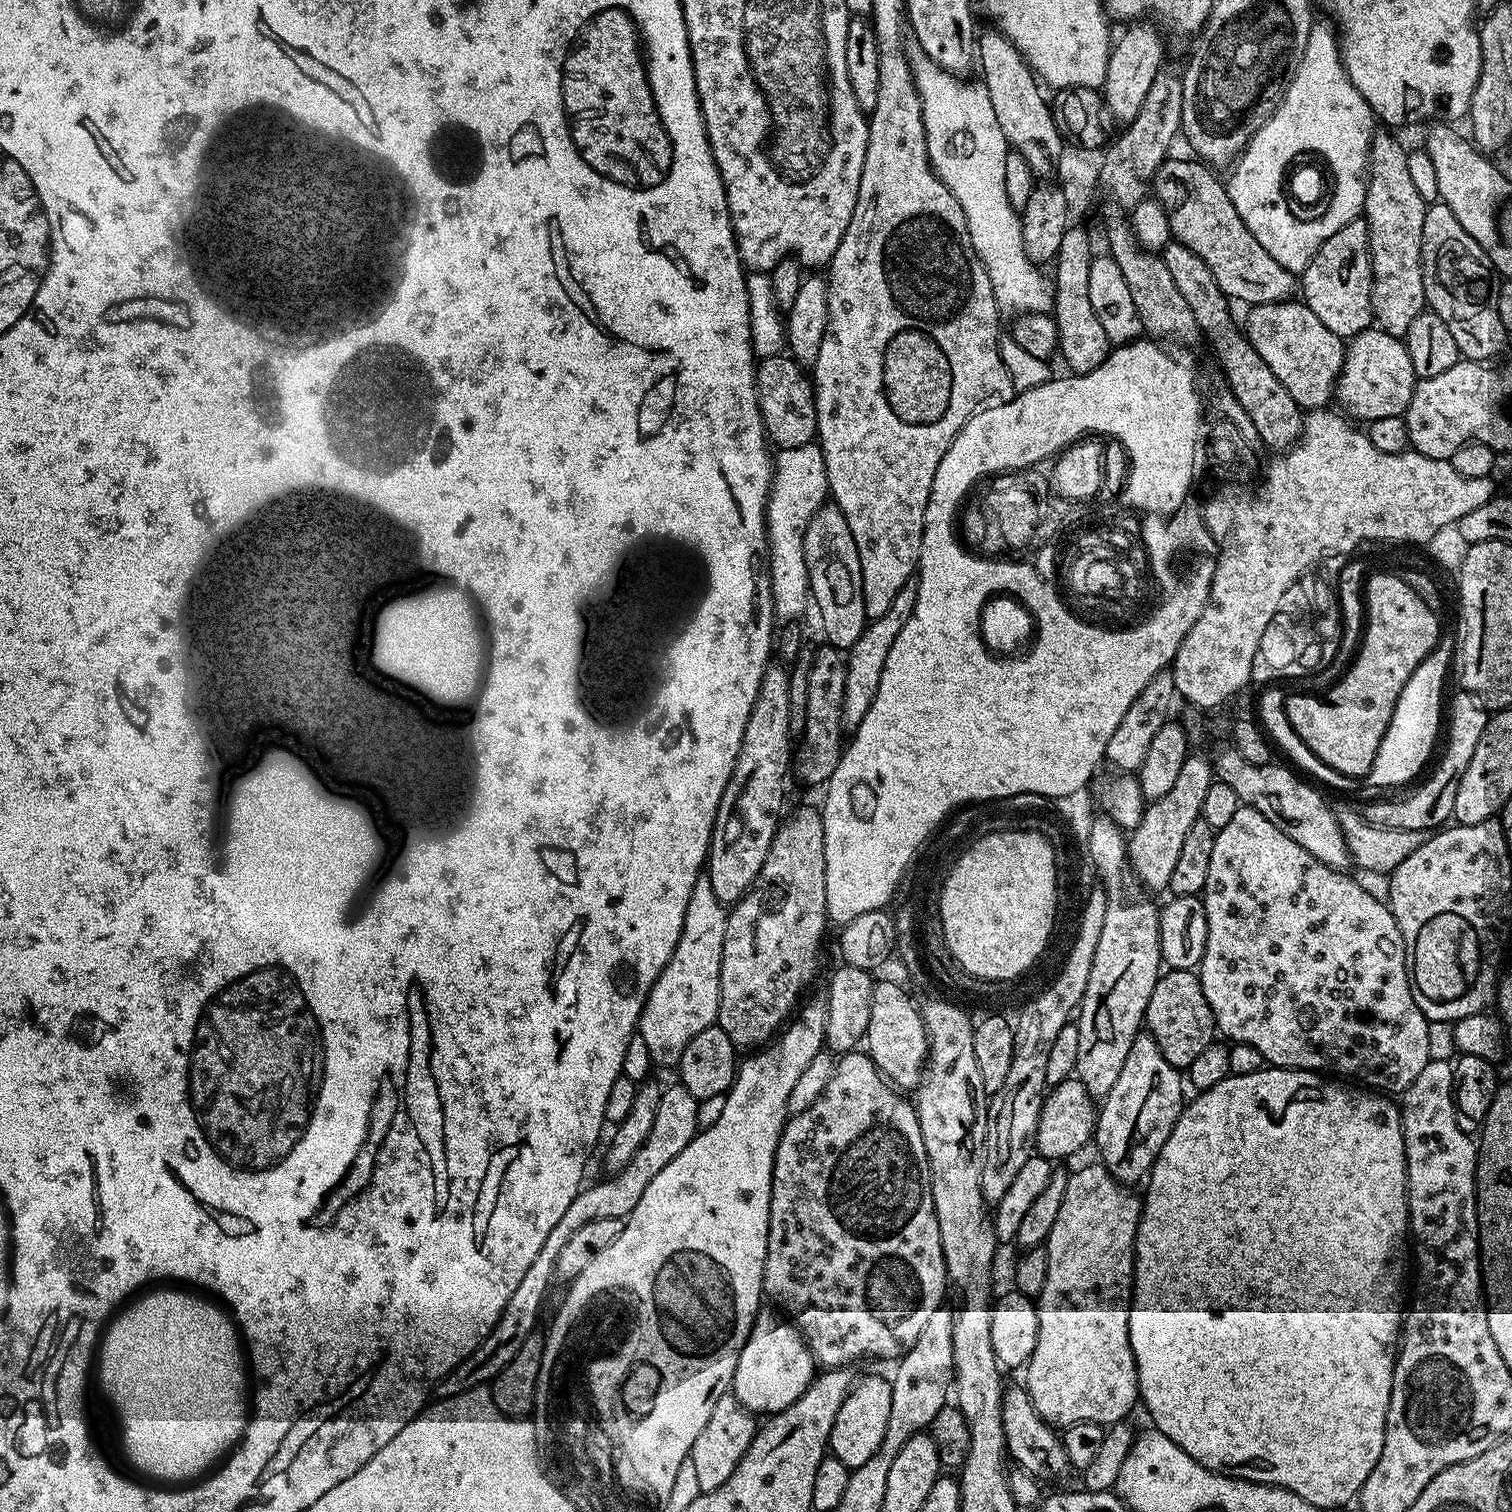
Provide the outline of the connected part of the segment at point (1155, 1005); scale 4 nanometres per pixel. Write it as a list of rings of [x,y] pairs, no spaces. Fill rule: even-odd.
[[[1168,970],[1161,975],[1154,986],[1154,994],[1150,994],[1150,1002],[1144,1015],[1147,1035],[1158,1042],[1158,1050],[1162,1050],[1162,1058],[1170,1062],[1178,1070],[1187,1070],[1206,1050],[1206,1046],[1214,1043],[1218,1029],[1216,1019],[1210,1010],[1210,1002],[1206,1002],[1206,994],[1202,994],[1199,975],[1195,971],[1177,972]]]

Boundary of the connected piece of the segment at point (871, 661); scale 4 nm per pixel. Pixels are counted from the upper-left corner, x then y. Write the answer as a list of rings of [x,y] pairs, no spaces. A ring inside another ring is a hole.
[[[915,579],[907,580],[894,594],[894,602],[890,602],[890,610],[882,614],[882,618],[871,621],[865,627],[862,638],[854,642],[852,648],[846,652],[846,690],[844,691],[844,726],[845,729],[854,730],[866,718],[866,710],[874,702],[874,694],[878,690],[878,682],[882,682],[882,670],[886,666],[886,654],[890,646],[894,646],[894,638],[902,634],[902,626],[910,618],[914,610],[914,602],[918,598],[918,586]]]

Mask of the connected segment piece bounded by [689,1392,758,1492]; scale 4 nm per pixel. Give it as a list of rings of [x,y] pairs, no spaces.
[[[731,1392],[718,1398],[709,1421],[695,1438],[689,1452],[689,1459],[694,1465],[695,1473],[697,1473],[701,1492],[713,1492],[718,1486],[722,1486],[722,1483],[726,1482],[730,1474],[737,1468],[738,1462],[756,1436],[758,1424],[757,1421],[754,1422],[752,1414],[749,1409],[738,1403],[736,1396]]]

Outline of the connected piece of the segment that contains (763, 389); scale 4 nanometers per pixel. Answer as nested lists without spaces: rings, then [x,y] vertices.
[[[791,355],[765,356],[756,365],[756,397],[764,431],[777,449],[813,443],[816,436],[816,393],[809,373]]]

